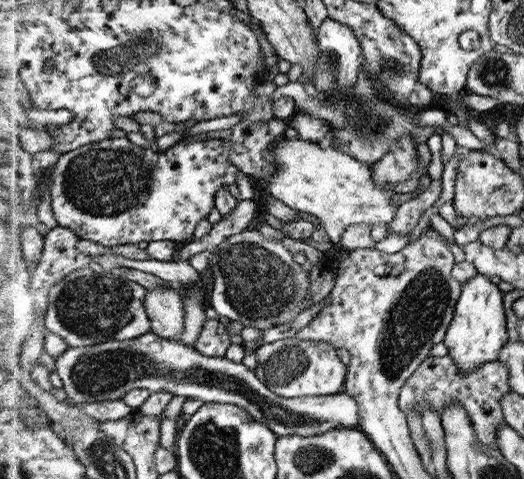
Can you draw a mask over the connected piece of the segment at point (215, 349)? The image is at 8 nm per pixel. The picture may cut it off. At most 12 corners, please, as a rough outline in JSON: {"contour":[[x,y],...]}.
{"contour":[[209,319],[196,349],[225,358],[233,345],[227,324]]}

